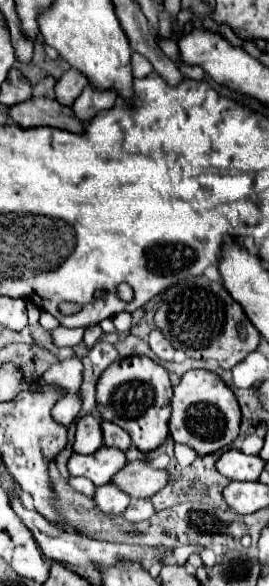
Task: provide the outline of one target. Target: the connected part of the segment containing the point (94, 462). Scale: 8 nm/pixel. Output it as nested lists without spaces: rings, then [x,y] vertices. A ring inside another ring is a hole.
[[[101,446],[95,454],[83,456],[73,454],[69,460],[69,474],[71,476],[85,476],[95,486],[109,484],[111,478],[127,464],[125,454],[119,448]]]

